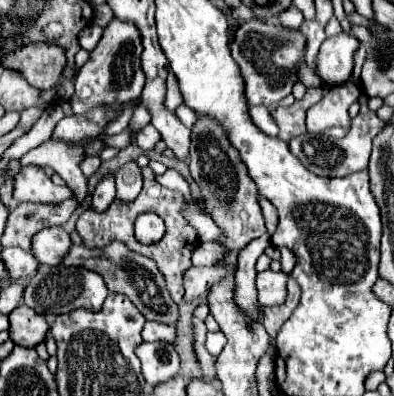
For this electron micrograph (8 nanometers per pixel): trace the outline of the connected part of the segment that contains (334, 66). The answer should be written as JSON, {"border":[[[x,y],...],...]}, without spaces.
{"border":[[[340,33],[322,43],[320,53],[316,57],[316,75],[324,81],[324,89],[340,87],[348,81],[354,67],[354,51],[358,47],[358,39],[354,35]]]}

